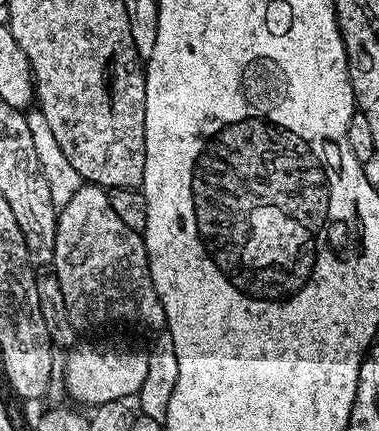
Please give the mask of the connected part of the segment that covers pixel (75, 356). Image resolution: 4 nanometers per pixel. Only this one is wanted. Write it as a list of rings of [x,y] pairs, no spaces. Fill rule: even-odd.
[[[80,343],[66,353],[67,361],[62,361],[63,384],[67,392],[76,400],[74,403],[98,406],[114,400],[127,400],[138,397],[142,382],[149,374],[148,353],[142,352],[102,352],[99,348],[90,348]]]

